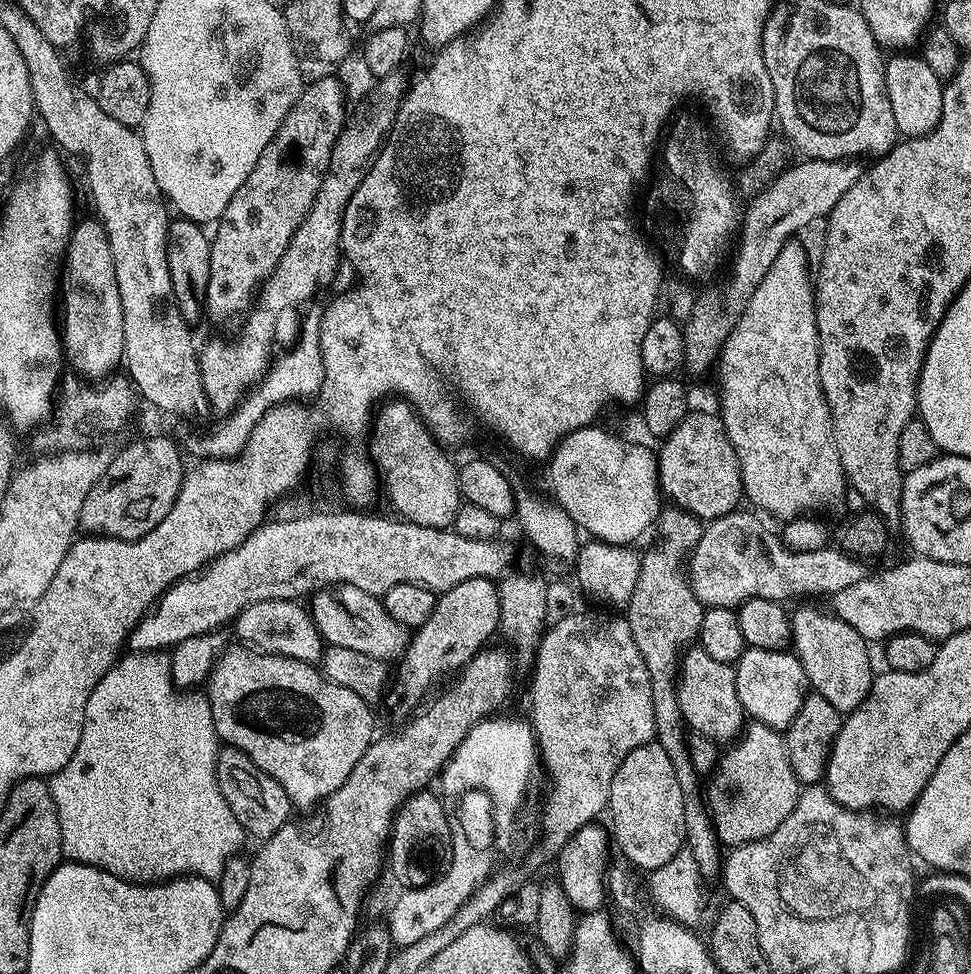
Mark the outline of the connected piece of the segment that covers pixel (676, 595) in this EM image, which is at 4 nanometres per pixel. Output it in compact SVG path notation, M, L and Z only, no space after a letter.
M661 507L654 525L656 545L640 557L641 570L637 585L634 586L634 594L626 605L626 619L630 634L634 634L634 643L638 646L650 674L654 698L655 743L660 744L662 750L666 750L670 757L670 766L674 766L674 774L678 774L678 786L682 786L686 814L686 848L692 852L702 876L711 878L721 875L722 845L716 837L712 818L708 815L706 800L702 795L701 773L696 772L690 762L686 725L676 693L678 665L682 653L699 637L706 611L705 605L694 594L686 571L686 561L698 546L704 530L702 521L697 516L691 516L685 508Z

